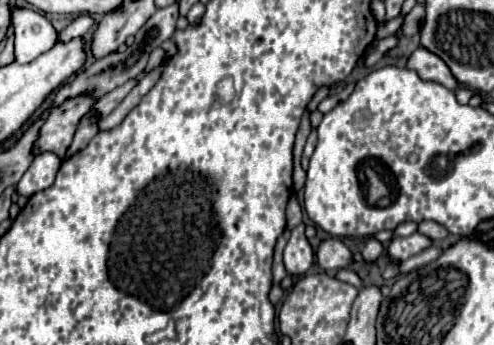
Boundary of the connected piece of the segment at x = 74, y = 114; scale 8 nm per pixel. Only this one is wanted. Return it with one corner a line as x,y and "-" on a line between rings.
79,94
75,98
67,98
59,106
51,106
43,126
39,128
39,136
33,142
33,156
55,152
61,160
65,160
65,152
73,142
79,120
89,114
93,106
95,98
91,94

